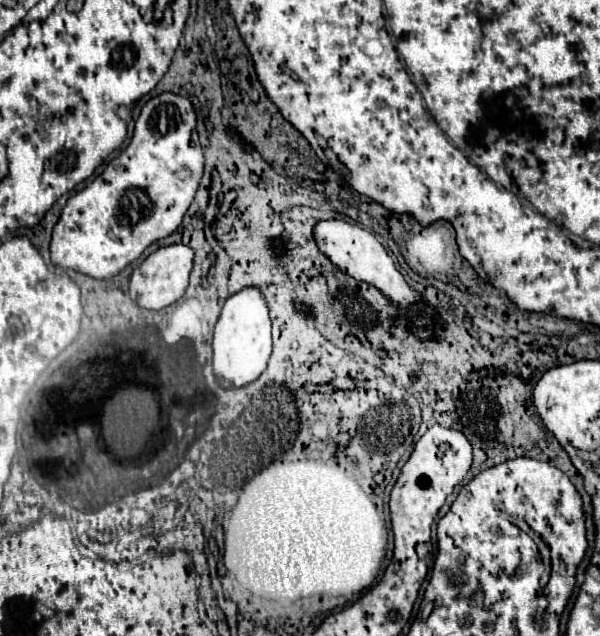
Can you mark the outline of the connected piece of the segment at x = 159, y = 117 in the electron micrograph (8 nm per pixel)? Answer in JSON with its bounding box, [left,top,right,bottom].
[51,93,203,279]

